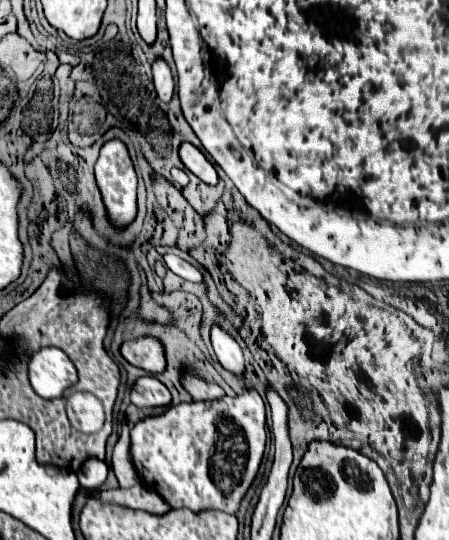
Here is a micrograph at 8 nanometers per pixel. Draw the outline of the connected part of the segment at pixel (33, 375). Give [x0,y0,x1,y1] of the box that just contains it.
[28,346,76,398]

